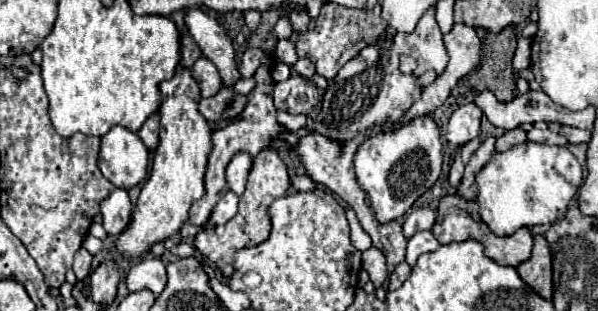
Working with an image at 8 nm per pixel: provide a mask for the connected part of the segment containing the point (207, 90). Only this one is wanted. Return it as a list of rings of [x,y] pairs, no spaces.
[[[207,57],[197,59],[191,67],[191,73],[197,79],[203,97],[213,97],[221,89],[221,77],[217,73],[217,67]]]

